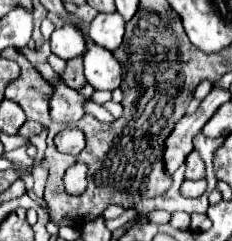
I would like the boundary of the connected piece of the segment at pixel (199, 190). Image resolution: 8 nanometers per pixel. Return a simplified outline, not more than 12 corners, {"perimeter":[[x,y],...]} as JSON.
{"perimeter":[[185,180],[181,194],[197,198],[205,192],[205,180]]}

